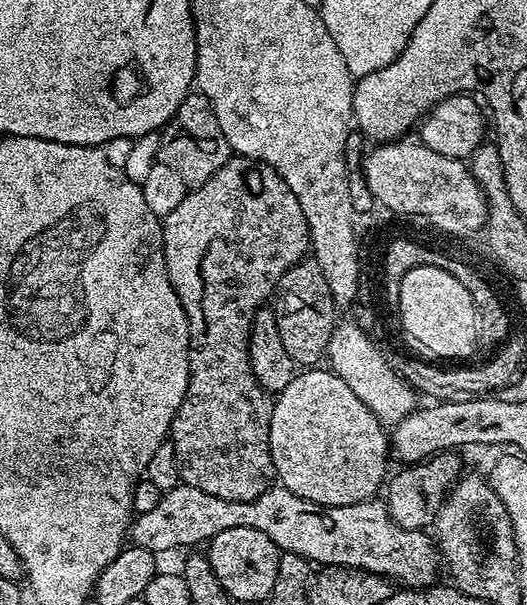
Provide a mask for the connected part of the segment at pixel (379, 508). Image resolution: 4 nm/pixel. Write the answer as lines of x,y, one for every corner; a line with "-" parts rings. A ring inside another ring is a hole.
182,482
178,483
172,489
164,491
158,504
150,511
134,517
130,523
129,538
134,546
163,554
173,548
208,543
219,532
225,532
230,528
258,529
270,537
279,550
295,552
310,563
319,563
319,566
324,567
347,566
364,573
383,575
395,582
400,580
399,584
408,589
425,589
426,586
434,585
438,581
439,568
441,569
443,564
440,550
432,535
425,530
405,529
395,524
384,501
380,499
372,498
353,505
323,506
295,496
290,489
280,484
270,486
253,500
233,501
208,495
207,492

